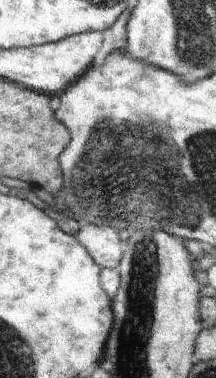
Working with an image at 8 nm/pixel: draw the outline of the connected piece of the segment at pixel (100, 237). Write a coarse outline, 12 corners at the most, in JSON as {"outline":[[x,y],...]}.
{"outline":[[83,223],[75,236],[100,268],[117,269],[114,228]]}

